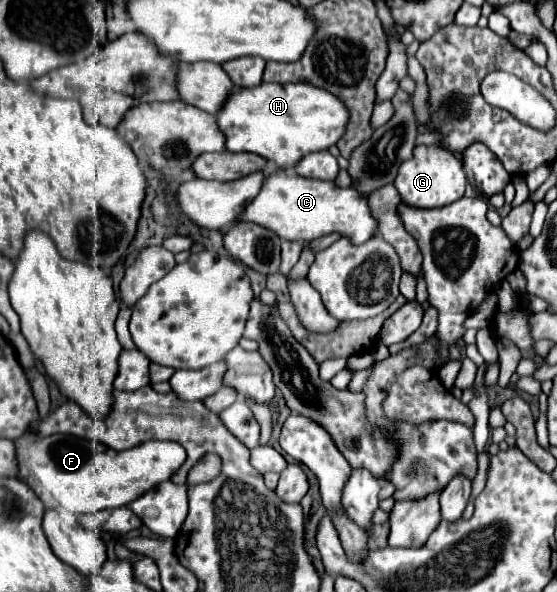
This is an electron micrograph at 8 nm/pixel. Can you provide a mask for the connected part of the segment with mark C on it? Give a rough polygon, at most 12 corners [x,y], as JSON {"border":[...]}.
{"border":[[281,168],[237,220],[283,240],[377,234],[353,188]]}

